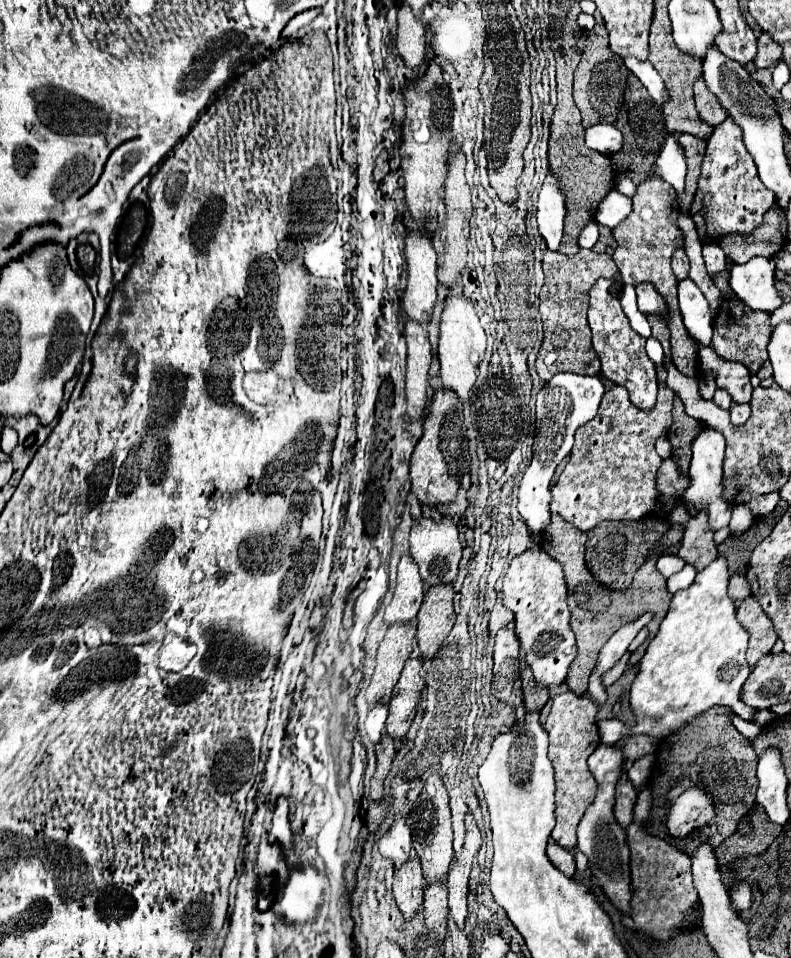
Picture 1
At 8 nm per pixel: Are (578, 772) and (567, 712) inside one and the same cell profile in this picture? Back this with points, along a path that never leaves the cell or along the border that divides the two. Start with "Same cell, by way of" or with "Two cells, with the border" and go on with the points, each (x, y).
Same cell, by way of (571, 766)

